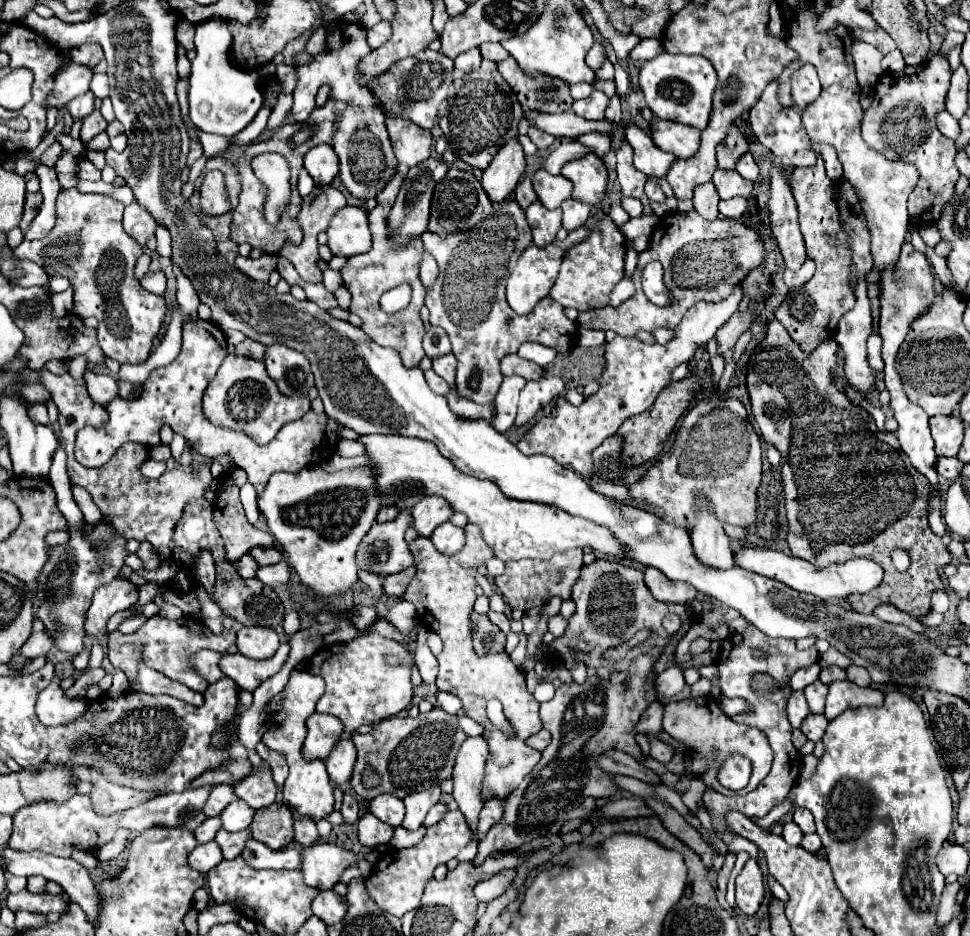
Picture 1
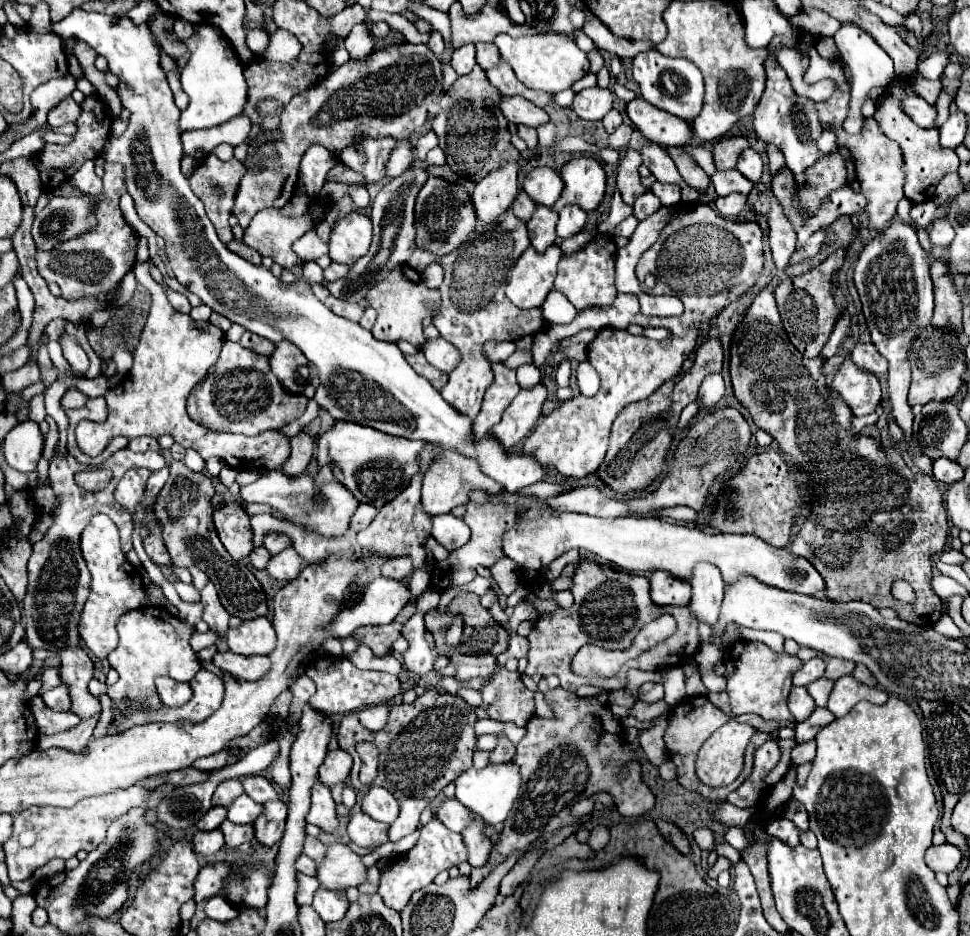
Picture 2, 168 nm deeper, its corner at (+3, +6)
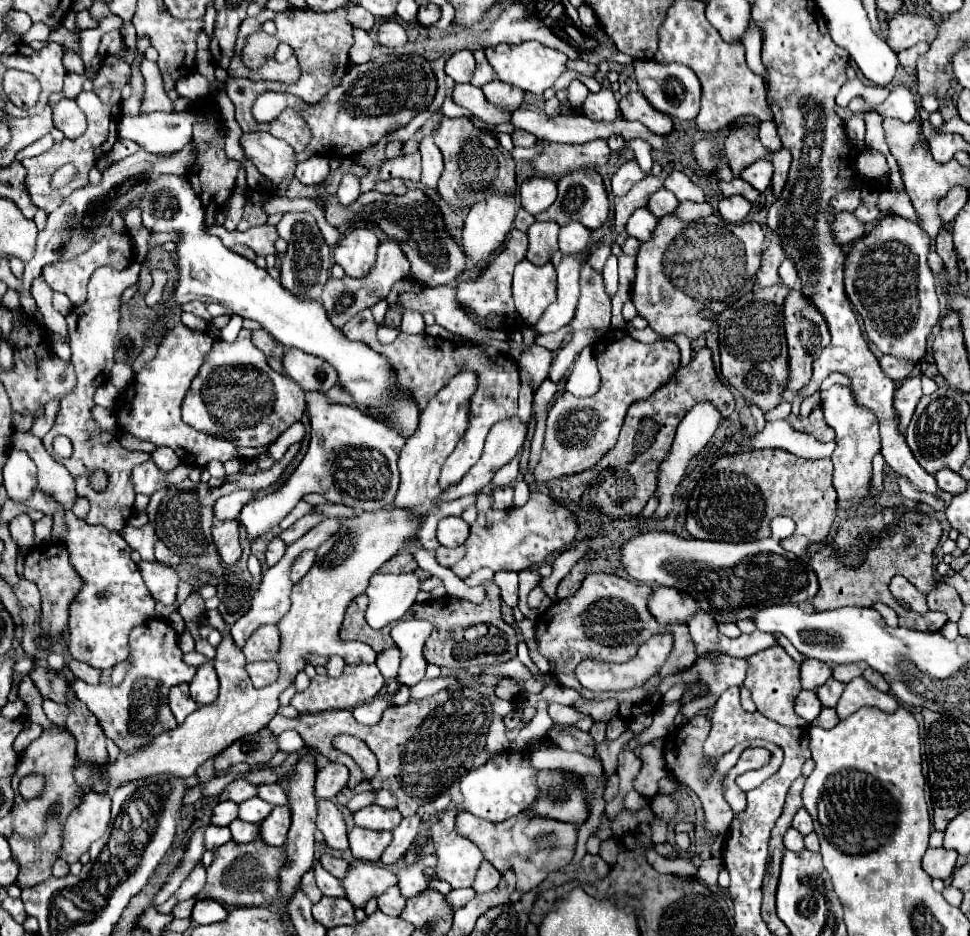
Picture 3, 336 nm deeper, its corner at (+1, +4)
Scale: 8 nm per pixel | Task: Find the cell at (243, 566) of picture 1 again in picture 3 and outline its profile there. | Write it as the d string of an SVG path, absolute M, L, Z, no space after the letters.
M279 537L273 539L273 541L269 543L269 547L267 547L267 565L273 567L273 565L285 555L285 549L287 549L287 545L285 545Z

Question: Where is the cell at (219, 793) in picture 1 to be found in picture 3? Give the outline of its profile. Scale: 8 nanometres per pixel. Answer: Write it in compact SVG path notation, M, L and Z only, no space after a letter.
M237 779L237 781L233 781L221 795L219 795L219 799L221 801L235 801L235 803L243 803L243 801L247 801L247 799L251 799L251 797L255 797L257 795L257 785L253 785L253 783L249 783L247 779Z

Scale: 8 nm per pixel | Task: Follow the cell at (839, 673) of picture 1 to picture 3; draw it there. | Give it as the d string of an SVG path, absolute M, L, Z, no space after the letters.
M849 663L849 665L835 665L833 667L833 677L841 683L849 683L855 677L861 677L863 671L867 669L867 663Z

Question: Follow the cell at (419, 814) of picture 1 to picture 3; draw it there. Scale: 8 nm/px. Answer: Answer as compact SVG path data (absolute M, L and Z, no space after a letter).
M411 815L407 819L403 819L401 825L393 829L393 841L383 851L381 863L383 865L395 865L405 855L405 851L411 847L417 833L419 833L419 815Z

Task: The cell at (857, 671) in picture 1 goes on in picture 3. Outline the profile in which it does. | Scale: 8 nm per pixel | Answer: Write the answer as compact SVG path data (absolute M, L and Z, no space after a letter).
M867 667L867 669L865 669L865 673L863 673L863 679L867 679L867 681L869 681L873 687L877 687L879 691L889 693L889 685L887 685L887 681L883 679L883 675L881 675L879 671L875 671L875 669Z

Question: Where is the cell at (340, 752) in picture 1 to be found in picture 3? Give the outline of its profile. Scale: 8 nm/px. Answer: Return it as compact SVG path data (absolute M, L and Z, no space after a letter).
M327 763L315 775L315 797L317 799L335 799L335 795L347 787L349 771L339 763Z

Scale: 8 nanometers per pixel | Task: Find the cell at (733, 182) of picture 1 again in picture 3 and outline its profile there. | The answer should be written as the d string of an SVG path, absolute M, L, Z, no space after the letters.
M735 177L735 179L729 181L729 183L721 181L721 191L723 191L725 197L741 195L741 197L745 197L745 199L751 201L751 203L759 197L759 191L757 191L757 189L751 189L751 185L747 185L747 181L743 181L741 177Z

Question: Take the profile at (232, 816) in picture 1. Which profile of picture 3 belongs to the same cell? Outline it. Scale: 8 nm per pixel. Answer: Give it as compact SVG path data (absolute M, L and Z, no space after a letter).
M253 797L239 805L239 819L249 821L249 823L261 823L267 817L267 813L271 813L271 809L273 807L269 803L265 803L259 797Z

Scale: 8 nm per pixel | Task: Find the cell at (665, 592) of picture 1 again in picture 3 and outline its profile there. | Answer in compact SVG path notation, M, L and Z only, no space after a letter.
M655 587L649 597L649 613L661 625L687 623L697 609L697 603L687 593L679 593L673 587Z

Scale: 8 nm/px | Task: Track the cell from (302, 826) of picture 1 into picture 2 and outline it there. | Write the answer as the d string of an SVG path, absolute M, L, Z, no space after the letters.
M307 835L307 837L305 837L305 843L303 843L303 853L305 853L307 857L311 857L313 861L321 863L321 859L323 859L323 855L325 855L325 845L323 845L317 837Z

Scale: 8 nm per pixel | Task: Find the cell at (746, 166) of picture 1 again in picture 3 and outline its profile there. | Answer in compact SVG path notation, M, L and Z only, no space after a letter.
M759 159L747 169L743 169L741 179L745 179L749 185L753 185L757 191L765 191L771 185L771 175L773 175L773 165L769 159Z

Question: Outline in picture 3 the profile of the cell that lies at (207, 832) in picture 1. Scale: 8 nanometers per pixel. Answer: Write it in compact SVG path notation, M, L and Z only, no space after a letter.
M221 801L215 805L213 809L213 817L211 817L211 823L213 825L229 825L233 819L237 819L237 811L239 805L233 803L233 801Z

